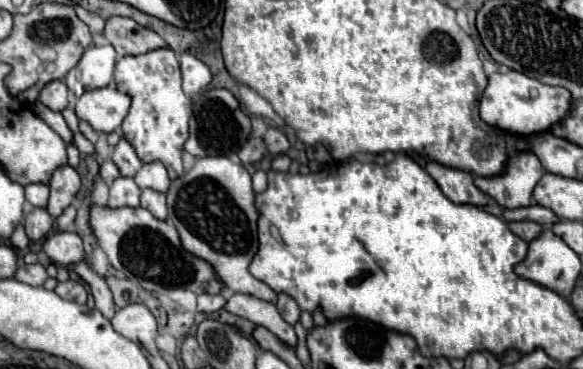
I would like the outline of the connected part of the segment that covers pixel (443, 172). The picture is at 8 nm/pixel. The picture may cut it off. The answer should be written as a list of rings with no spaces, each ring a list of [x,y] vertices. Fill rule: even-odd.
[[[430,161],[426,171],[430,177],[436,181],[440,191],[458,205],[474,205],[474,207],[484,207],[488,203],[488,195],[484,195],[476,185],[474,179],[468,171],[460,169],[450,169],[440,163]]]

